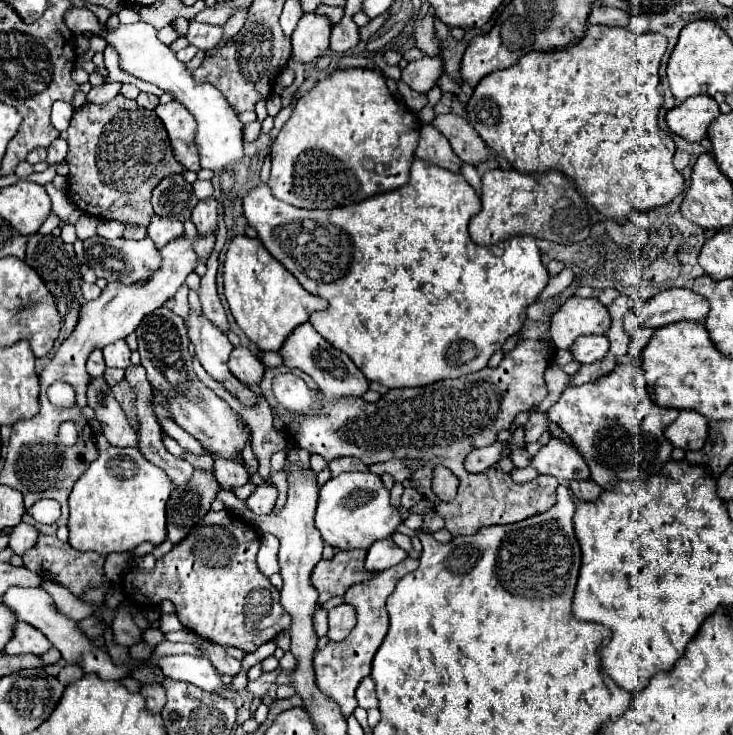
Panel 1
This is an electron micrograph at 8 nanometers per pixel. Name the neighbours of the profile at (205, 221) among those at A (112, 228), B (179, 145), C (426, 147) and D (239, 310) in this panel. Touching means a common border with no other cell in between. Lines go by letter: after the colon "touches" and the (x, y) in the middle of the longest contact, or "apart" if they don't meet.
A: apart
B: apart
C: apart
D: apart

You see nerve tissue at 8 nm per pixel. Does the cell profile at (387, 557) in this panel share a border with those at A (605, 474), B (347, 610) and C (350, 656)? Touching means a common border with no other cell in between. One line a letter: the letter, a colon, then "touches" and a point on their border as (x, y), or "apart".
A: apart
B: apart
C: touches (393, 565)

